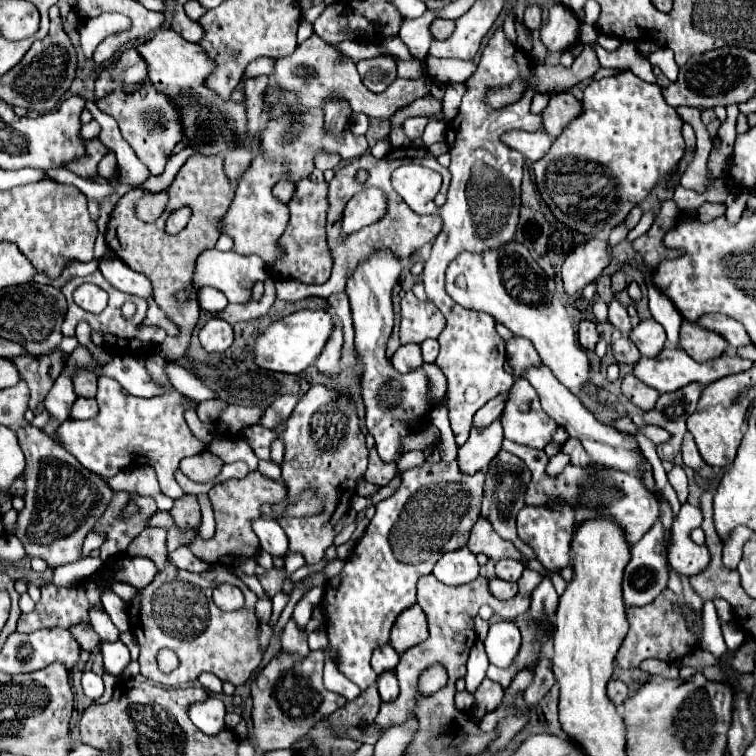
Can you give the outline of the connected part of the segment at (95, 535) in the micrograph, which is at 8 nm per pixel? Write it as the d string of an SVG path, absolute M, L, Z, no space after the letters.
M91 531L87 537L85 537L85 543L83 543L83 555L89 555L93 549L99 549L105 541L105 535L99 533L99 531Z

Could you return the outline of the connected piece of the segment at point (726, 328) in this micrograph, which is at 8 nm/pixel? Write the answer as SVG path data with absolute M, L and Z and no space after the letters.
M701 315L701 319L695 321L699 327L715 331L719 335L723 335L731 347L741 347L751 343L749 335L745 333L745 327L741 323L737 323L735 319L729 319L725 315Z

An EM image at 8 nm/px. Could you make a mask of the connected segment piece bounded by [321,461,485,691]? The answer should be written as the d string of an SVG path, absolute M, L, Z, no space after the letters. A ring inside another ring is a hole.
M453 461L449 467L447 463L423 463L421 467L409 469L401 475L403 483L397 489L397 493L385 501L379 501L375 505L375 517L371 519L369 527L365 529L363 537L357 541L351 557L345 561L345 567L339 575L339 585L333 589L333 585L327 585L325 597L321 601L321 607L325 607L327 615L327 637L333 653L339 660L339 671L353 681L364 691L376 683L377 675L370 665L371 653L377 643L389 641L389 631L397 619L397 615L415 605L415 583L421 575L427 575L433 571L433 565L445 551L455 551L467 545L469 531L473 523L479 517L481 511L481 499L483 499L483 471L477 471L475 475L463 475L457 469L457 463ZM329 589L335 591L335 595L329 597Z

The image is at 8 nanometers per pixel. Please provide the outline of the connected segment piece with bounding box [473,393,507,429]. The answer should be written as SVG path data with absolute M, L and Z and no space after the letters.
M501 393L497 395L495 399L491 399L485 407L481 407L475 417L473 417L473 427L475 429L481 429L481 427L489 427L489 423L493 423L501 411L503 411L503 405L505 405L505 399L507 399L507 393Z

